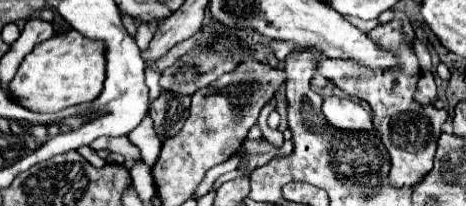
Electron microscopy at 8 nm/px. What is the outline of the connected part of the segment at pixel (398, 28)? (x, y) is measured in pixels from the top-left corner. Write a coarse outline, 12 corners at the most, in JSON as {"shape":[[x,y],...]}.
{"shape":[[395,17],[369,31],[397,65],[325,59],[319,73],[373,109],[391,187],[431,171],[447,109],[413,97],[415,33]]}

